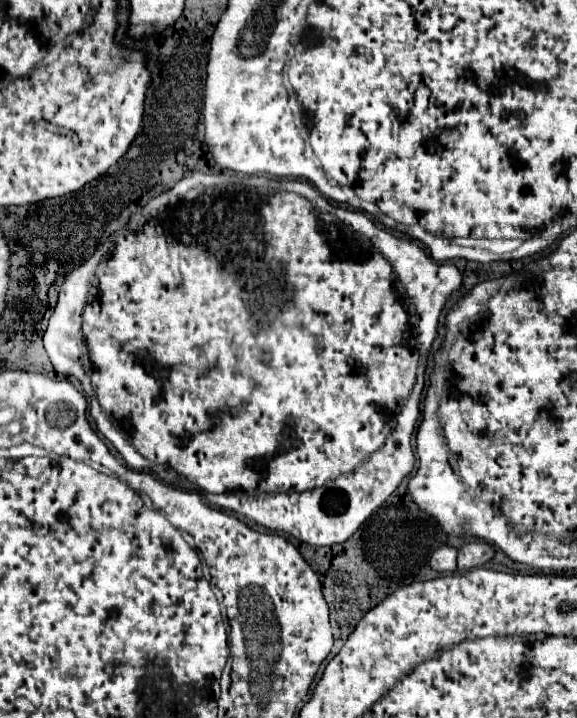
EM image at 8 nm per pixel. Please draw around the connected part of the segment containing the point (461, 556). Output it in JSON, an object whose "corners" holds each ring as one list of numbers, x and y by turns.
{"corners":[[470,542,458,550,458,570,468,572,472,568,480,568,490,562,494,556,494,548,486,542]]}

